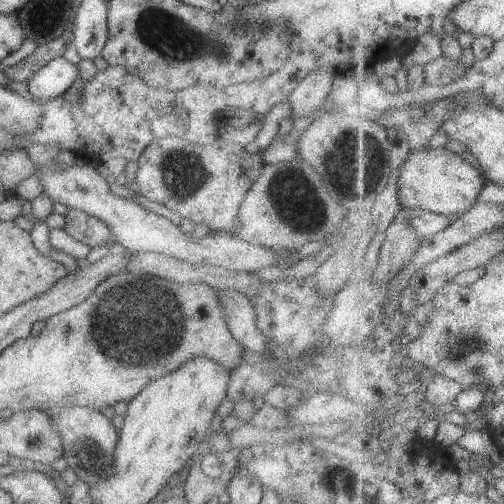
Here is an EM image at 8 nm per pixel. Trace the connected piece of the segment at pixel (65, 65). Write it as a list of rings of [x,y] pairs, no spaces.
[[[56,57],[29,78],[27,91],[40,101],[56,98],[62,96],[79,75],[75,64]]]

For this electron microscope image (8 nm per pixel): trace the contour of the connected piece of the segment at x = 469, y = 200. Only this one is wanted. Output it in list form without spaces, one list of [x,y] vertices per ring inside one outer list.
[[[444,147],[421,148],[419,152],[411,152],[407,162],[401,168],[399,182],[392,188],[389,206],[421,209],[443,216],[461,217],[477,204],[481,190],[489,181],[479,168],[473,168],[463,156],[453,154]]]

